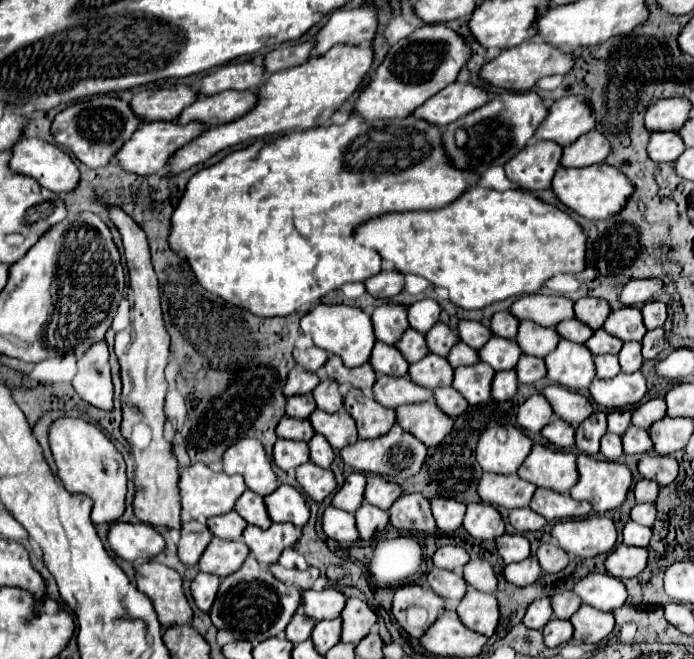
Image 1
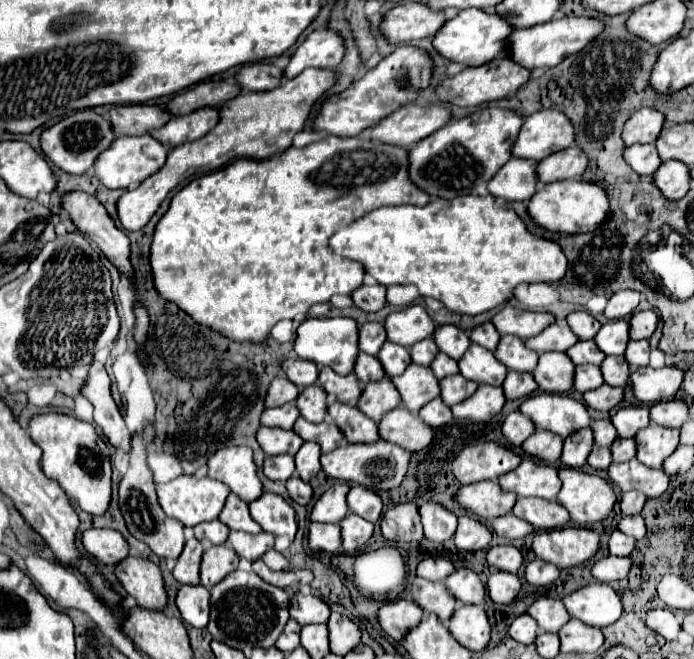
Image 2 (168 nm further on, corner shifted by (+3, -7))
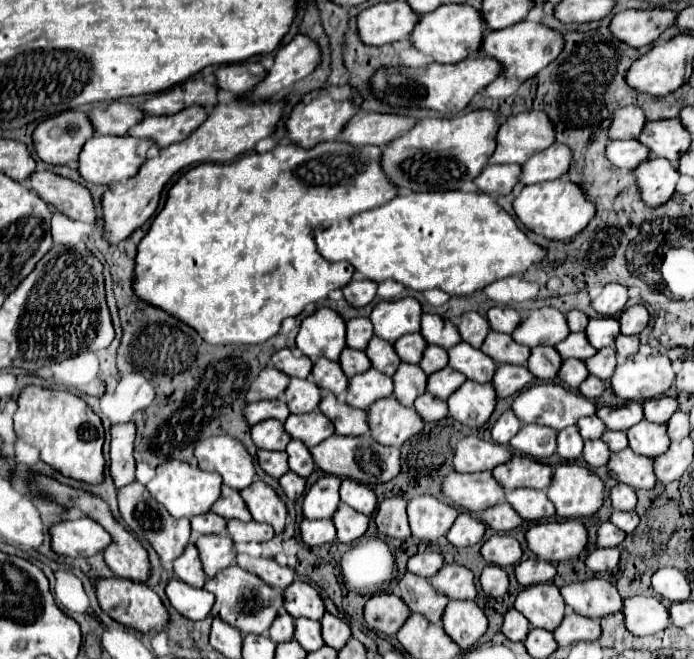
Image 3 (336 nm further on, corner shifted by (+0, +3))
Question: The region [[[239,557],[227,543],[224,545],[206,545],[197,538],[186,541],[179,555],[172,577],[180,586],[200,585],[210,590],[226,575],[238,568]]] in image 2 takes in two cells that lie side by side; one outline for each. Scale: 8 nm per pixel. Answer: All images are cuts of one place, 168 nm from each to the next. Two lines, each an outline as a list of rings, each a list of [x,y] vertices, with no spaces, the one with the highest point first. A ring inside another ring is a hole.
[[[197,538],[186,541],[172,571],[172,577],[180,586],[200,585],[200,563],[205,545],[205,541],[199,541]]]
[[[227,543],[224,545],[205,545],[200,563],[200,584],[210,590],[226,575],[238,568],[239,557]]]

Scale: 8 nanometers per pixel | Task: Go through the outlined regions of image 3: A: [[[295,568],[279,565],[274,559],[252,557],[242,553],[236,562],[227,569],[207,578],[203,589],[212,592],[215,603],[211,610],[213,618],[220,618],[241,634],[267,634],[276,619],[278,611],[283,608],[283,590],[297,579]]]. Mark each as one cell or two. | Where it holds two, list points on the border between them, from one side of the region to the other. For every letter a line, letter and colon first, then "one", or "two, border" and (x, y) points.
A: two, border (236, 561), (241, 568), (253, 572), (273, 587), (282, 590)

